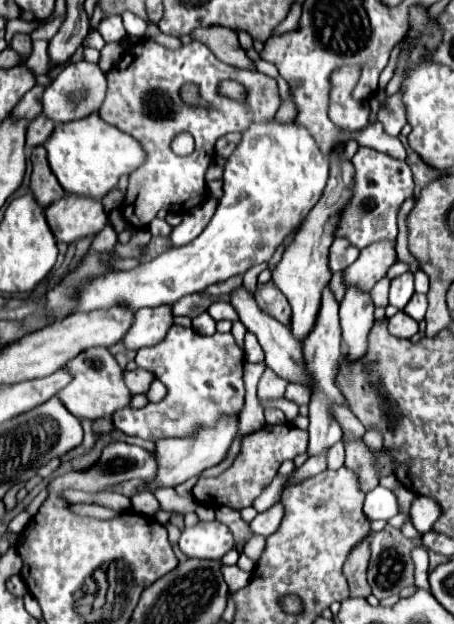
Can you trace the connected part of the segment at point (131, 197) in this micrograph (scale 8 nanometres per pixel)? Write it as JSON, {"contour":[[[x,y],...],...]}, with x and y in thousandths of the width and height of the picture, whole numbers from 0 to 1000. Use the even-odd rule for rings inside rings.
{"contour":[[[306,64],[284,74],[267,96],[231,119],[240,131],[236,160],[218,176],[218,186],[262,208],[302,221],[324,240],[324,263],[306,276],[284,282],[284,301],[271,321],[271,346],[297,365],[319,365],[346,346],[355,333],[403,330],[425,321],[425,333],[452,321],[452,276],[465,263],[456,240],[474,237],[478,221],[504,212],[535,212],[544,199],[562,192],[588,192],[606,186],[619,170],[610,131],[562,112],[531,112],[474,93],[465,80],[434,64],[399,71],[377,80],[337,64]],[[487,128],[518,128],[540,138],[540,160],[509,160],[482,147]],[[430,135],[438,154],[474,173],[447,173],[407,167],[399,141]],[[394,212],[416,212],[430,221],[430,240],[416,250],[390,250],[377,240],[377,228]]]}

